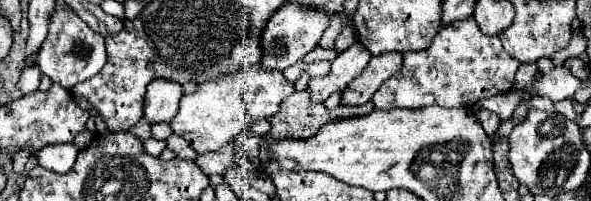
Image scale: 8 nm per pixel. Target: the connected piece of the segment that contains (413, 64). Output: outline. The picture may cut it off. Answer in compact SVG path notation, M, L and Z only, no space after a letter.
M470 17L444 25L428 49L404 53L400 73L384 81L372 101L378 109L418 109L428 105L466 107L466 103L476 103L478 99L512 89L518 65L520 63L504 51L500 39L484 35Z

